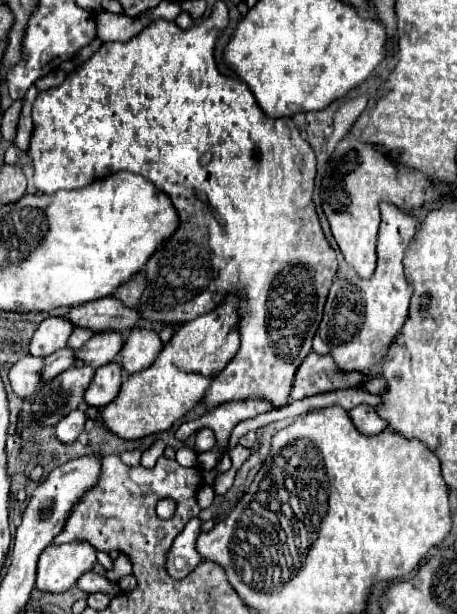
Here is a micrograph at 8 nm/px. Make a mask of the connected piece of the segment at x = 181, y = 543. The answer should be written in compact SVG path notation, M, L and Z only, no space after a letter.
M198 518L188 522L188 526L184 526L180 536L176 536L176 540L172 542L172 548L168 550L166 570L176 580L178 578L182 580L184 576L188 576L194 570L194 566L202 560L196 552L196 538L200 534L200 526L202 522Z

